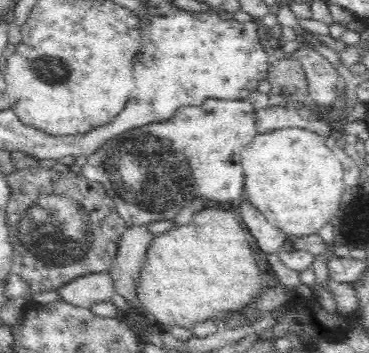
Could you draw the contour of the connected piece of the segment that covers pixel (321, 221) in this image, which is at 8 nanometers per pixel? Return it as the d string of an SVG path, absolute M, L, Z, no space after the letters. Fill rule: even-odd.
M289 127L265 134L258 133L253 143L242 150L241 161L245 174L242 200L246 200L255 210L259 210L271 225L291 237L318 233L329 223L329 218L337 214L344 190L349 187L344 183L343 165L333 149L327 147L327 140L303 128Z

